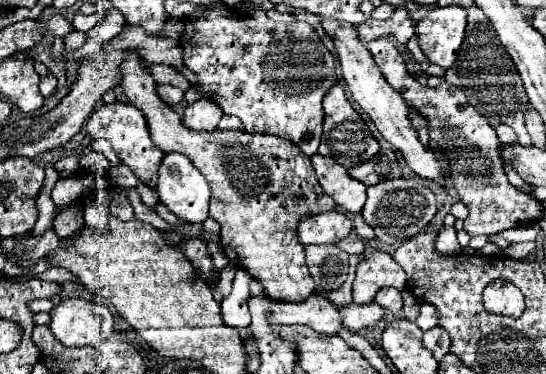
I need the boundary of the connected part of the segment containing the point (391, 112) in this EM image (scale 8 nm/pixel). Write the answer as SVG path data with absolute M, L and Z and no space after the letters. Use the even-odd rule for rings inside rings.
M324 18L322 28L324 32L334 40L334 48L338 52L340 58L340 66L342 66L342 78L346 80L352 98L360 104L360 108L374 120L376 128L380 130L380 134L392 144L394 150L400 150L404 160L408 162L408 166L422 178L430 178L438 184L442 184L442 170L440 164L434 158L434 152L430 148L424 148L418 142L416 132L412 130L412 126L408 124L408 104L404 102L404 98L400 94L396 94L396 90L392 90L392 86L388 86L388 82L384 80L384 76L380 74L380 68L376 66L372 54L366 48L366 42L358 36L358 30L354 24L338 21L333 18Z

